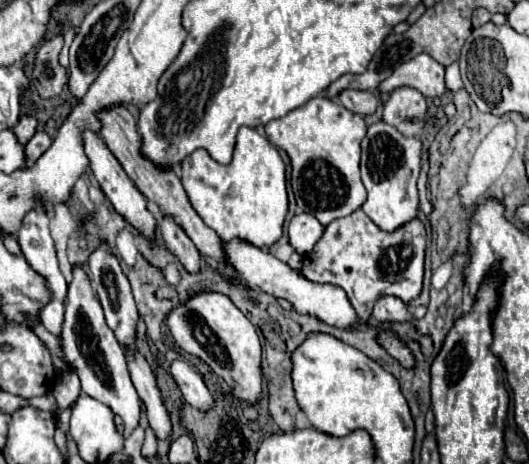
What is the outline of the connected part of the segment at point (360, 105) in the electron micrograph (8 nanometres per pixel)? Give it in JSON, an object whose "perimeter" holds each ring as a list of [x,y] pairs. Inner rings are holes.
{"perimeter":[[[344,90],[338,98],[344,108],[360,114],[360,116],[370,116],[376,112],[380,100],[374,96],[374,92],[358,92],[358,90]]]}

